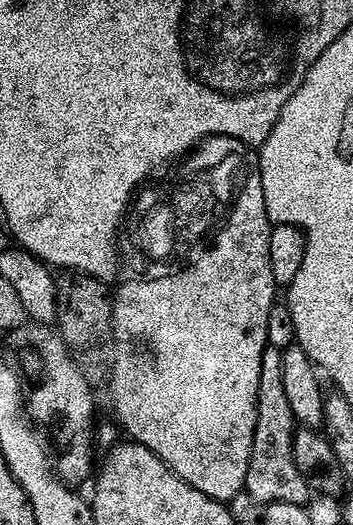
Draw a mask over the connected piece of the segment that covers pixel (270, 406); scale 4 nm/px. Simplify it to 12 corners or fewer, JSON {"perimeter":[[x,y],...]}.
{"perimeter":[[266,347],[243,491],[306,504],[282,350]]}

